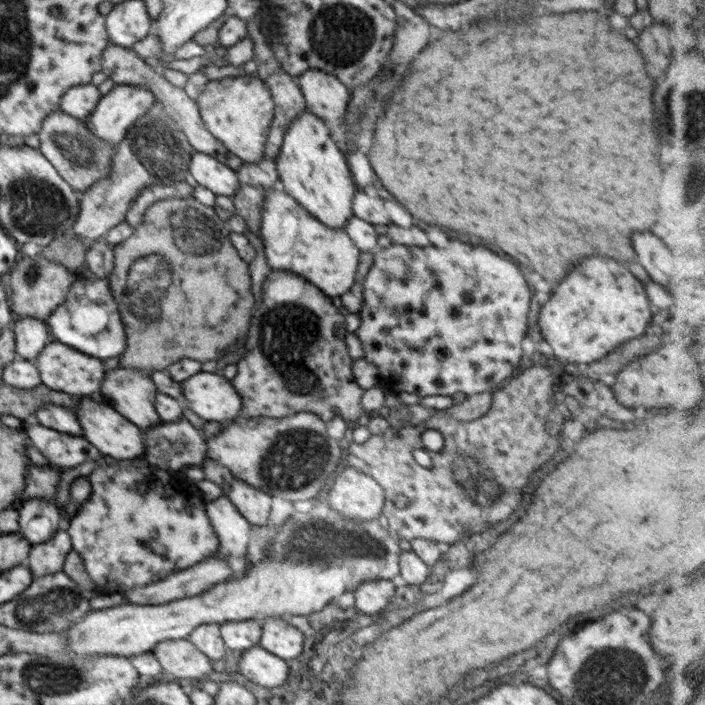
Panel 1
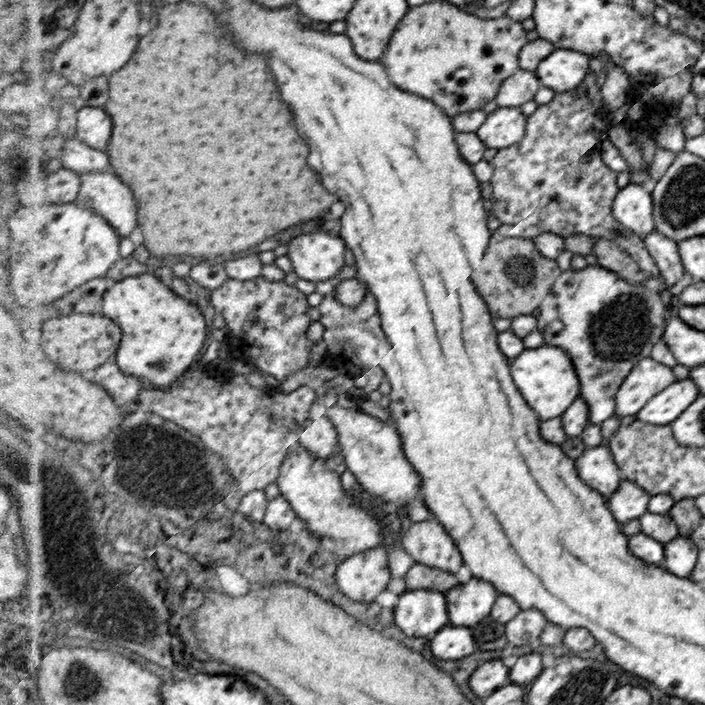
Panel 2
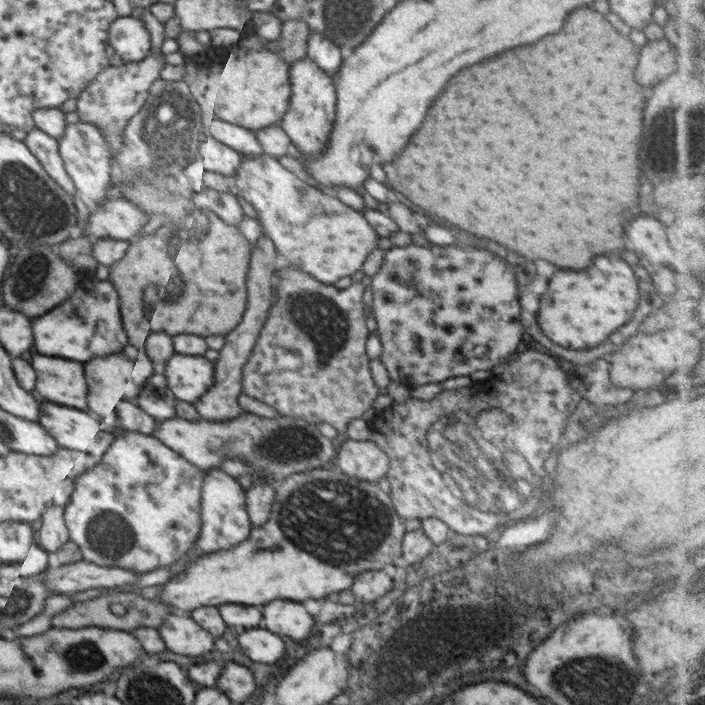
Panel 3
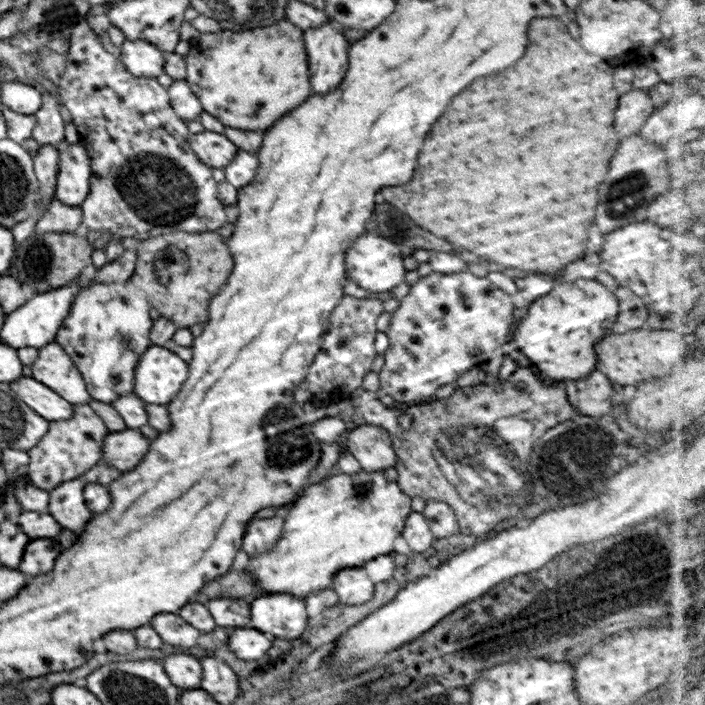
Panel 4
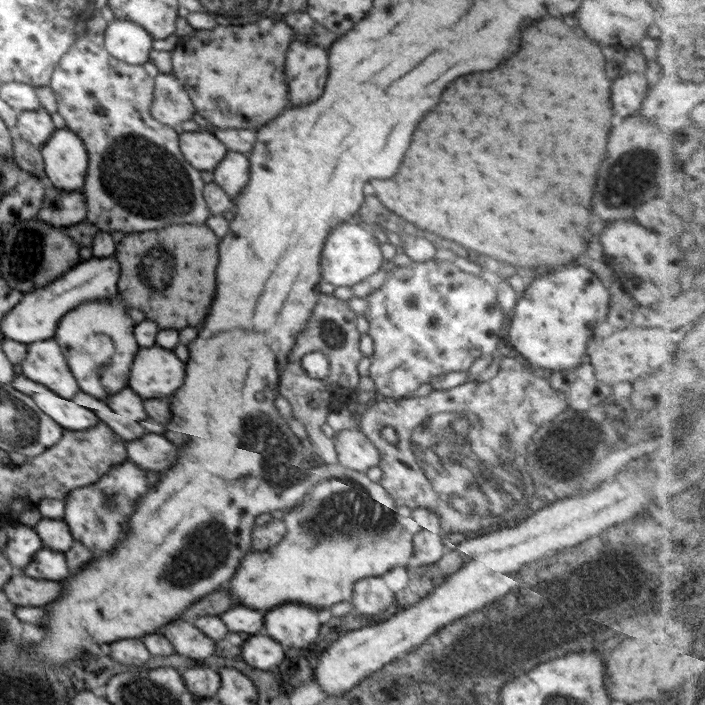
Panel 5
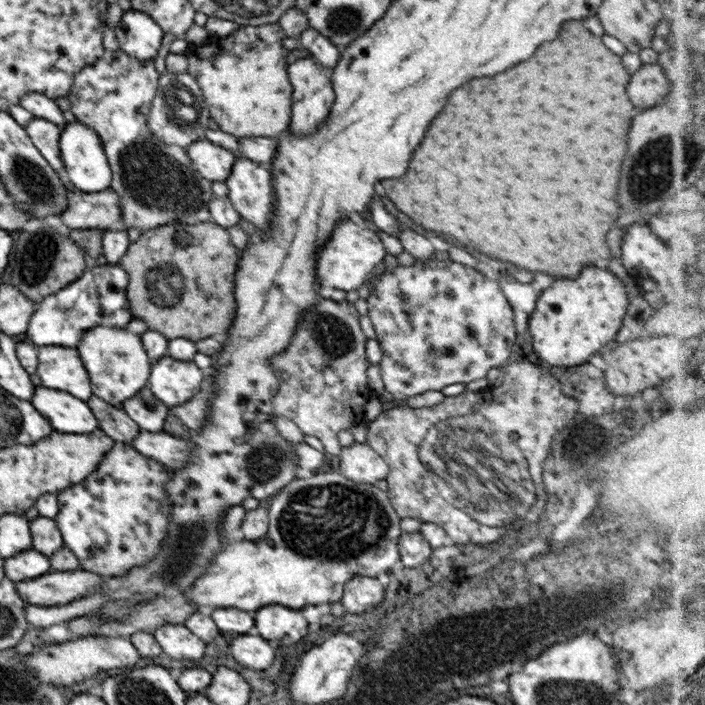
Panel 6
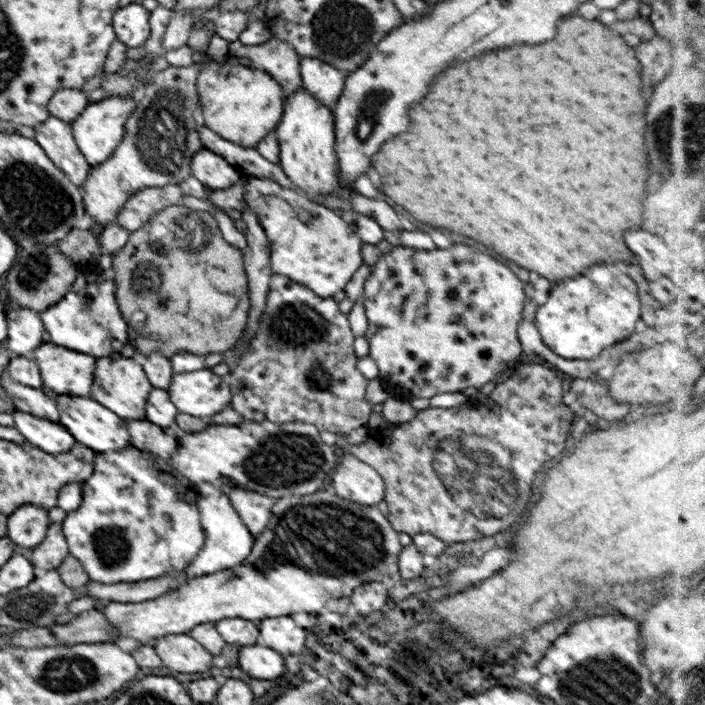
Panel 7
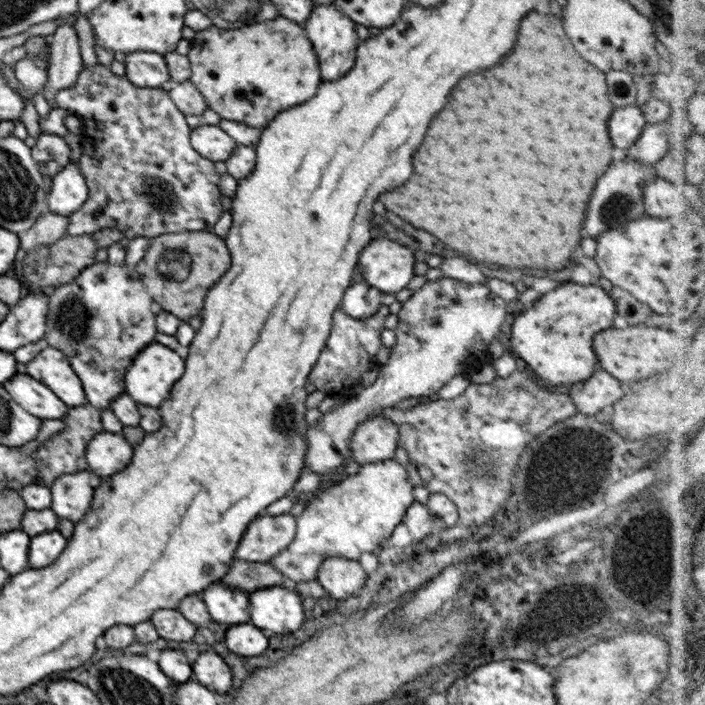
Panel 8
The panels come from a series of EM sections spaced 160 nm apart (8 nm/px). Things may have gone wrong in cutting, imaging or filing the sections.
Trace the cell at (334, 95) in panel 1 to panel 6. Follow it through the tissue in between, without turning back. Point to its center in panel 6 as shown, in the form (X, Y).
(326, 53)

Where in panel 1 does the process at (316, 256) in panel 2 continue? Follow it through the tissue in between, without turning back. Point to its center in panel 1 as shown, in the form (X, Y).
(294, 241)

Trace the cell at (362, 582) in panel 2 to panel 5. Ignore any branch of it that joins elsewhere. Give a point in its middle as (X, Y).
(371, 596)

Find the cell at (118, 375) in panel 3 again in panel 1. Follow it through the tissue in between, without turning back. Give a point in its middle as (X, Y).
(126, 390)

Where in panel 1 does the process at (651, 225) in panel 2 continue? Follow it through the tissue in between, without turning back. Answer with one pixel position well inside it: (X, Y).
(116, 114)

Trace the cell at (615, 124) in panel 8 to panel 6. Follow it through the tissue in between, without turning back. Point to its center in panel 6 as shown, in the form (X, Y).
(649, 86)

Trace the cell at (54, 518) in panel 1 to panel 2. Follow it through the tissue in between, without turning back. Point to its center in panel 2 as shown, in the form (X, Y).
(680, 554)

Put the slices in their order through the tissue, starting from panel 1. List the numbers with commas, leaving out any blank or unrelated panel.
1, 7, 3, 6, 5, 4, 8, 2

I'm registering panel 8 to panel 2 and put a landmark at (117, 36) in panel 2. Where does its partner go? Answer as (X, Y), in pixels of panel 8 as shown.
(595, 44)

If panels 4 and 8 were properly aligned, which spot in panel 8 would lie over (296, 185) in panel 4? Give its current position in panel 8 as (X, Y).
(296, 185)

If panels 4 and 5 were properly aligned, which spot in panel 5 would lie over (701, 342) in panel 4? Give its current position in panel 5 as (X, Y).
(689, 337)

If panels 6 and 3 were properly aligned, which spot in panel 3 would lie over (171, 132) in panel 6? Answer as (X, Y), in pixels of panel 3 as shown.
(166, 143)

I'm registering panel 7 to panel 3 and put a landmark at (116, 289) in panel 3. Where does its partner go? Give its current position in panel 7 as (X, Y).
(121, 278)

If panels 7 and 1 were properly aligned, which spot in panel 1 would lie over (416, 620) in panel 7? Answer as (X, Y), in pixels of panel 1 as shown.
(416, 620)

